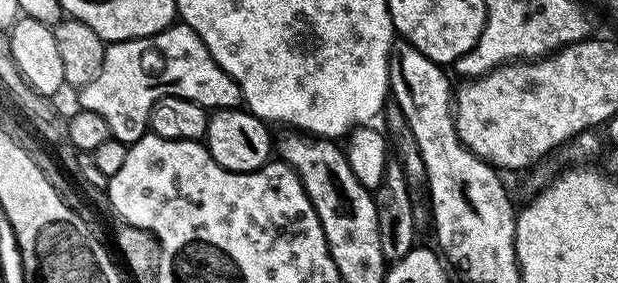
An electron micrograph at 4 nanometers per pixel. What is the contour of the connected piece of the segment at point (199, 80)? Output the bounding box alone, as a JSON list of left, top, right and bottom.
[79,22,243,146]

